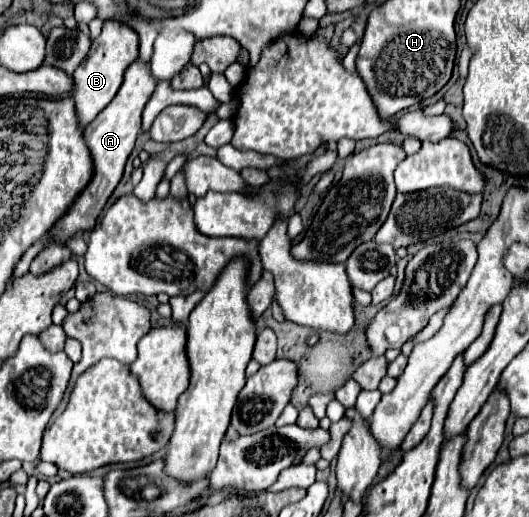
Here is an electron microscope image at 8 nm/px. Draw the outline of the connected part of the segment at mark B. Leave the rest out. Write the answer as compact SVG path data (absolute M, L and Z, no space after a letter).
M106 20L102 26L102 34L92 40L86 60L72 74L72 78L74 78L72 96L76 102L76 116L78 116L80 128L88 126L98 116L98 112L102 112L112 102L112 98L116 96L116 92L122 84L122 76L124 76L126 68L136 58L138 58L138 36L134 34L134 30L130 30L126 24Z

